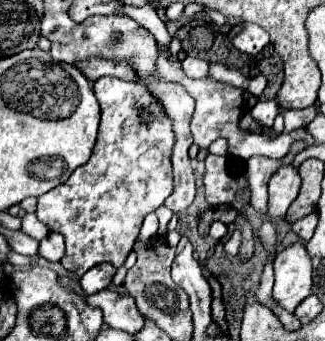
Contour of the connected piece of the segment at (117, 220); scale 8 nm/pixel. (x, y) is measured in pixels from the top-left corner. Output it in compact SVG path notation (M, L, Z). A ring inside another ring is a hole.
M103 76L93 82L93 92L101 106L101 126L99 138L93 148L93 154L87 164L79 166L67 182L55 186L47 194L39 196L37 218L53 232L65 236L65 256L61 260L63 268L73 270L77 276L83 276L91 266L109 262L115 268L121 266L131 252L143 218L159 208L165 198L171 194L173 176L171 176L171 148L175 144L173 124L167 116L165 106L157 100L147 86L139 82L127 82L111 76Z

